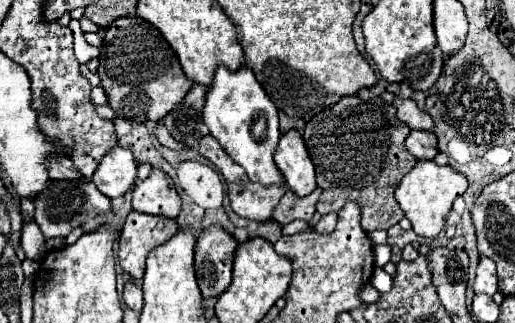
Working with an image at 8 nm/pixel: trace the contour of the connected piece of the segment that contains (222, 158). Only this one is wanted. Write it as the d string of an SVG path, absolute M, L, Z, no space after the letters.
M207 134L207 136L203 136L203 138L199 140L199 152L201 152L201 156L205 156L207 160L211 160L211 162L221 170L221 174L223 174L223 178L225 178L225 182L227 182L231 208L233 208L233 212L235 212L237 216L241 216L241 218L251 218L251 220L257 220L257 222L267 222L267 220L271 220L275 206L279 204L281 196L285 194L285 188L283 188L283 186L277 186L277 184L275 184L275 186L261 186L261 184L249 182L249 178L247 178L247 174L243 172L243 168L241 168L239 164L235 164L235 162L223 152L221 144L219 144L211 134Z

